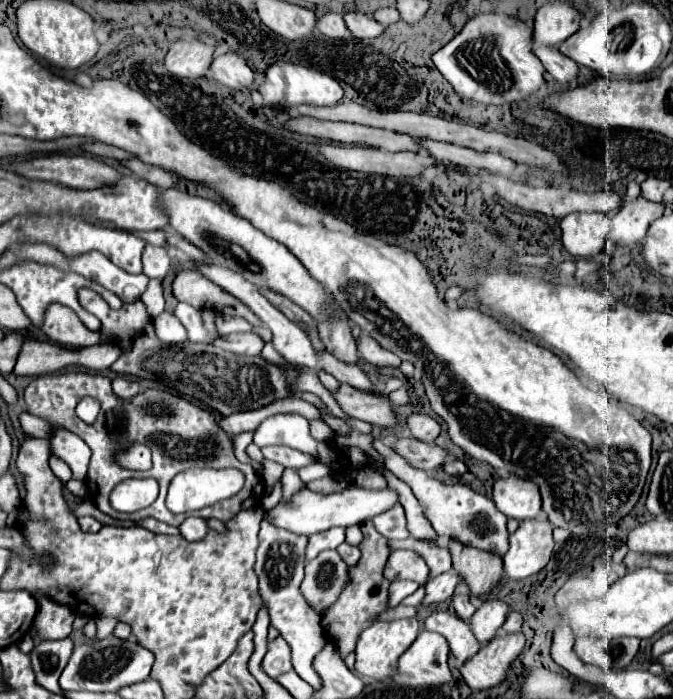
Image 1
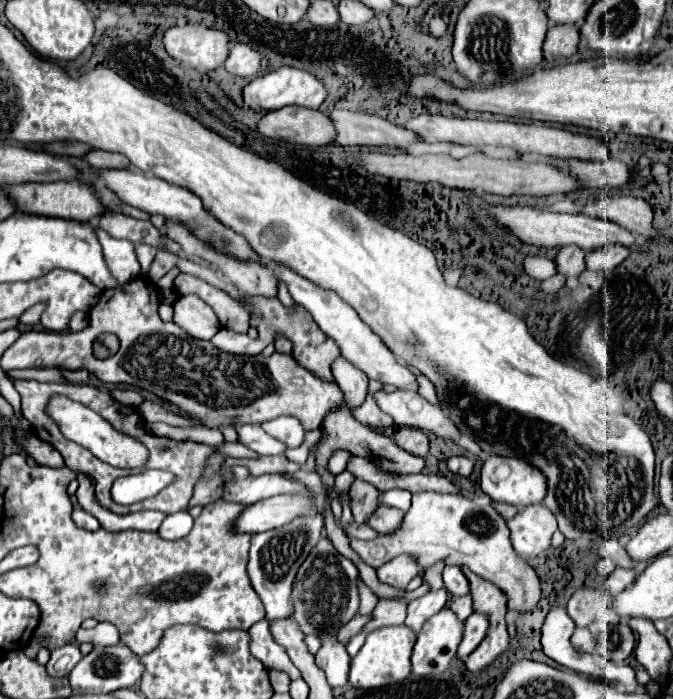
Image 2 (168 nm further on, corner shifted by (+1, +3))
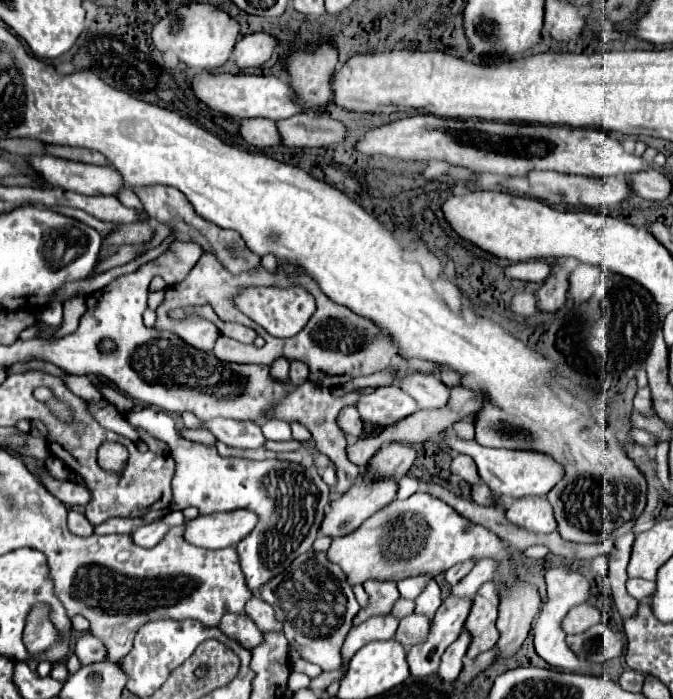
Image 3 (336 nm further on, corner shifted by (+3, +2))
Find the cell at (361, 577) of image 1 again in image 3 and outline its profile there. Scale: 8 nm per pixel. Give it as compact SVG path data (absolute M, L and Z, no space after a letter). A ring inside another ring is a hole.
M304 382L302 386L292 388L290 394L286 394L278 404L274 404L274 408L272 408L272 412L270 412L270 416L278 418L278 420L298 422L298 424L302 424L304 428L310 430L312 440L314 440L314 444L316 444L316 450L322 452L322 454L326 454L326 456L332 460L332 464L336 466L336 478L338 478L338 482L336 482L336 492L338 492L338 494L346 492L346 490L350 488L350 484L356 480L356 476L360 474L358 466L348 460L348 456L346 456L346 446L348 446L346 436L344 436L344 434L340 432L340 428L336 426L336 414L338 414L344 406L354 404L356 400L358 400L356 394L344 394L344 396L336 398L336 396L330 394L330 390L328 390L326 386L320 386L320 384L314 384L314 382Z

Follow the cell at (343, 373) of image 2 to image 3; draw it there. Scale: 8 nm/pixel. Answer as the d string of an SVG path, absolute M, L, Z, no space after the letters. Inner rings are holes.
M346 406L346 408L342 408L342 412L340 412L338 418L336 418L336 424L338 424L338 428L340 428L346 436L350 436L350 438L358 438L358 436L362 434L362 420L360 420L360 416L358 416L356 406Z

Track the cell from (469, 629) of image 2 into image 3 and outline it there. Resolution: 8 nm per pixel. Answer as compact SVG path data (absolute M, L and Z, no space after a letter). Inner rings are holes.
M462 632L458 636L458 640L454 644L450 644L450 648L446 648L446 652L442 654L438 672L436 672L442 682L454 682L458 678L458 674L462 670L462 658L464 658L468 646L470 646L470 634Z

